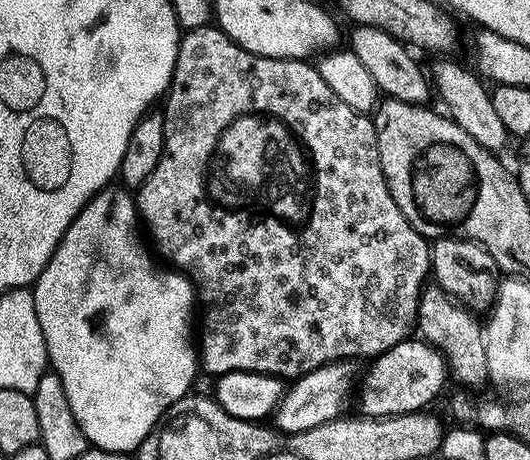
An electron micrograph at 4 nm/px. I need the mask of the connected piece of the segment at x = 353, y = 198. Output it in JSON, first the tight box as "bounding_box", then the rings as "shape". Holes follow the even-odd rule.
{"bounding_box":[137,26,433,382],"shape":[[[208,26],[208,27],[206,27],[206,28],[199,28],[199,29],[193,29],[193,30],[191,30],[191,31],[188,31],[188,32],[187,32],[187,33],[186,33],[186,35],[184,35],[184,36],[183,36],[183,37],[182,37],[182,40],[181,40],[181,43],[180,43],[180,45],[179,45],[179,59],[178,59],[178,60],[177,60],[177,61],[176,61],[176,62],[175,62],[175,63],[174,63],[174,66],[173,66],[173,68],[175,68],[175,85],[173,85],[173,86],[172,86],[172,88],[171,88],[171,85],[170,85],[170,88],[169,88],[169,95],[168,95],[168,96],[167,96],[167,97],[166,97],[166,100],[165,100],[165,105],[166,105],[166,104],[167,104],[167,112],[166,112],[166,111],[165,111],[165,123],[166,123],[166,126],[167,126],[167,137],[166,137],[166,138],[165,138],[165,152],[164,152],[164,154],[163,154],[163,157],[162,157],[162,158],[161,158],[161,166],[157,166],[157,171],[155,171],[155,172],[154,172],[154,173],[153,173],[153,178],[149,178],[149,182],[145,182],[145,186],[144,186],[144,187],[143,187],[143,188],[141,188],[141,189],[138,189],[138,192],[137,192],[137,200],[138,200],[138,204],[137,204],[137,207],[138,207],[138,209],[139,209],[139,214],[140,214],[140,217],[141,217],[141,220],[142,220],[142,223],[143,223],[143,224],[144,224],[144,225],[145,225],[145,228],[146,228],[146,231],[147,231],[147,232],[148,232],[148,233],[149,233],[149,236],[150,236],[150,232],[149,232],[149,231],[151,231],[151,236],[152,236],[152,238],[153,238],[153,239],[155,239],[155,244],[156,244],[156,246],[157,246],[157,247],[159,247],[159,252],[160,252],[160,254],[161,254],[161,255],[163,255],[163,256],[167,256],[167,260],[168,260],[168,262],[169,262],[169,263],[171,263],[171,264],[168,264],[168,265],[170,265],[170,267],[171,267],[171,268],[172,268],[172,269],[175,269],[175,270],[178,270],[178,271],[180,271],[180,272],[182,272],[182,273],[184,273],[184,274],[186,274],[186,275],[187,275],[187,276],[188,276],[188,277],[190,277],[190,279],[191,279],[191,280],[192,280],[192,281],[193,281],[193,283],[194,283],[194,285],[195,285],[195,290],[196,290],[196,293],[197,293],[197,300],[198,300],[198,303],[199,303],[199,304],[200,304],[200,305],[202,305],[202,307],[203,307],[203,304],[204,304],[204,306],[205,306],[205,307],[207,307],[207,317],[205,317],[205,318],[204,318],[204,320],[203,320],[203,344],[202,344],[202,340],[201,340],[201,368],[202,368],[202,371],[203,371],[203,372],[204,372],[204,373],[206,373],[206,372],[208,372],[208,374],[209,374],[209,375],[211,375],[211,376],[212,376],[212,378],[218,378],[218,377],[220,377],[220,376],[225,376],[225,375],[229,375],[229,374],[230,374],[230,373],[231,373],[231,372],[235,372],[235,371],[241,371],[241,372],[257,372],[257,373],[270,373],[270,374],[275,374],[275,373],[279,373],[279,374],[281,374],[281,376],[282,376],[282,379],[283,379],[283,380],[284,380],[284,381],[287,381],[287,382],[290,382],[290,380],[295,380],[295,379],[296,379],[296,380],[295,380],[295,381],[298,381],[298,380],[299,380],[299,379],[300,379],[300,378],[302,378],[302,377],[305,377],[305,376],[307,376],[307,375],[309,375],[309,374],[310,374],[310,373],[311,373],[311,372],[318,372],[318,371],[320,371],[320,370],[322,370],[322,369],[324,369],[324,368],[326,368],[326,367],[327,367],[327,365],[328,365],[328,364],[338,364],[338,363],[340,363],[340,362],[355,362],[355,361],[358,361],[358,359],[357,359],[357,358],[358,358],[358,356],[371,356],[371,357],[370,357],[370,358],[378,358],[378,357],[380,357],[380,356],[382,356],[382,355],[383,355],[383,353],[384,353],[384,352],[387,352],[387,351],[388,351],[388,350],[390,350],[390,348],[396,348],[396,346],[397,346],[397,345],[399,345],[399,344],[404,344],[404,343],[405,343],[405,341],[407,341],[407,339],[409,339],[409,337],[410,337],[410,336],[411,336],[411,335],[412,335],[412,333],[414,333],[414,332],[415,332],[415,331],[416,331],[416,328],[417,328],[417,325],[418,325],[418,323],[419,323],[419,303],[420,303],[420,302],[421,302],[421,298],[422,298],[422,297],[423,297],[423,290],[424,290],[424,288],[426,288],[426,287],[428,287],[428,284],[429,284],[429,277],[430,277],[430,276],[431,276],[431,275],[432,275],[432,272],[433,272],[433,269],[432,269],[432,266],[431,266],[431,249],[432,249],[432,245],[431,245],[431,244],[430,244],[430,243],[429,243],[429,241],[428,241],[428,239],[427,239],[427,237],[426,237],[426,236],[423,236],[423,235],[422,235],[422,234],[420,234],[420,232],[418,232],[418,231],[417,231],[417,230],[413,230],[413,226],[412,226],[412,225],[411,225],[411,223],[409,223],[409,221],[407,221],[407,219],[406,219],[406,218],[405,218],[405,214],[401,214],[401,210],[400,210],[400,209],[399,209],[399,207],[398,207],[398,206],[397,206],[397,202],[393,202],[393,194],[392,194],[392,193],[391,193],[391,191],[390,191],[390,190],[389,190],[389,186],[388,186],[388,185],[387,185],[387,183],[386,183],[386,182],[385,182],[385,174],[384,174],[384,173],[383,173],[383,167],[382,167],[382,166],[381,166],[381,154],[380,154],[380,153],[379,153],[379,135],[378,135],[378,134],[377,134],[377,130],[376,130],[376,129],[375,129],[375,122],[374,122],[374,119],[372,119],[372,117],[371,117],[371,116],[370,116],[370,115],[367,115],[367,114],[364,114],[364,113],[362,113],[362,112],[355,112],[355,111],[354,111],[354,110],[353,110],[353,109],[352,109],[352,108],[350,108],[350,107],[349,107],[349,106],[345,106],[345,102],[341,102],[341,98],[337,98],[337,94],[333,94],[333,90],[331,90],[331,89],[330,89],[330,88],[329,88],[329,85],[328,85],[328,83],[326,83],[326,82],[325,82],[325,78],[321,78],[321,74],[320,74],[320,73],[319,73],[319,69],[318,69],[318,67],[315,67],[315,66],[309,66],[309,64],[308,64],[308,61],[305,61],[305,60],[274,60],[274,59],[273,59],[273,58],[265,58],[265,57],[264,57],[264,56],[258,56],[258,55],[257,55],[257,54],[253,54],[253,53],[252,53],[252,52],[250,52],[250,51],[249,51],[249,50],[245,50],[245,49],[244,49],[244,48],[242,48],[242,47],[241,47],[241,45],[239,45],[239,44],[234,44],[234,43],[233,43],[233,42],[232,42],[232,40],[230,40],[230,39],[229,39],[229,38],[228,38],[228,36],[227,36],[227,35],[225,35],[225,33],[223,33],[223,30],[222,30],[222,28],[220,28],[220,27],[218,27],[218,26]],[[255,108],[257,108],[257,110],[265,110],[265,112],[275,112],[275,116],[273,116],[273,118],[269,118],[269,120],[267,120],[267,122],[269,122],[269,124],[267,124],[267,126],[263,126],[263,128],[261,128],[261,130],[267,130],[267,134],[263,134],[263,138],[267,138],[267,140],[263,140],[263,142],[259,142],[259,152],[261,152],[261,154],[259,154],[259,160],[261,160],[261,162],[263,162],[263,168],[261,168],[261,178],[259,178],[259,180],[257,180],[257,182],[255,182],[255,188],[254,188],[254,189],[253,189],[253,190],[252,190],[252,191],[251,191],[251,192],[250,192],[250,193],[249,193],[249,194],[244,194],[244,192],[245,192],[245,190],[246,190],[246,189],[247,189],[247,187],[248,187],[248,186],[249,186],[249,182],[240,182],[240,181],[239,181],[239,178],[237,178],[237,176],[235,176],[235,174],[233,174],[233,170],[231,170],[231,158],[229,158],[229,156],[227,156],[227,154],[225,154],[225,148],[223,148],[223,142],[225,142],[225,136],[227,136],[227,134],[229,134],[229,132],[231,132],[231,130],[233,130],[233,128],[235,128],[235,126],[237,126],[237,124],[239,124],[239,122],[241,122],[241,118],[237,118],[237,116],[241,116],[241,115],[242,115],[242,112],[249,112],[249,110],[255,110]],[[317,168],[319,168],[319,180],[321,180],[321,184],[319,184],[319,200],[317,200],[317,206],[315,206],[315,204],[313,204],[313,194],[311,194],[311,188],[309,188],[309,186],[311,186],[311,182],[313,182],[313,178],[315,178],[315,174],[317,174]],[[285,204],[295,204],[295,206],[297,206],[297,208],[299,208],[299,214],[297,214],[297,216],[287,216],[287,214],[285,214]]]}

